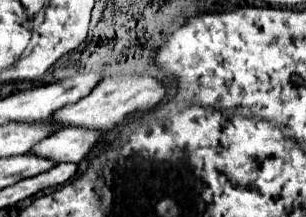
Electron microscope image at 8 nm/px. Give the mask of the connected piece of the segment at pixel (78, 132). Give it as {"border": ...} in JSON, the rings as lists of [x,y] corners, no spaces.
{"border":[[[66,127],[40,139],[40,143],[36,143],[28,153],[44,157],[52,163],[80,163],[88,155],[90,147],[102,139],[102,135],[102,131]]]}

